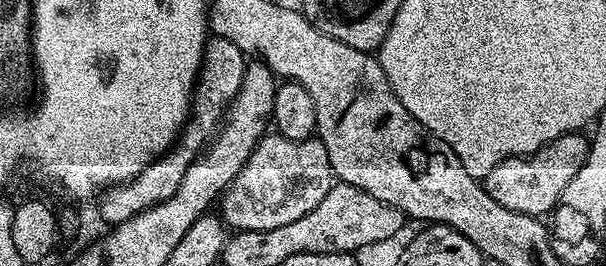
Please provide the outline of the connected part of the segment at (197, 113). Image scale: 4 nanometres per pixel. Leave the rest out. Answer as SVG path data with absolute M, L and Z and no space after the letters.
M215 37L208 42L203 65L199 68L199 78L193 92L193 102L187 122L183 124L183 130L180 131L177 142L166 155L154 159L136 179L130 179L128 183L112 185L102 192L98 200L99 215L107 222L107 225L129 221L137 217L137 213L158 203L164 203L166 199L173 197L173 193L177 193L189 165L199 158L207 144L215 138L219 124L223 122L223 117L227 114L227 107L233 101L233 97L237 97L237 89L241 89L241 81L245 77L247 65L248 60L243 51L237 49L233 41Z

